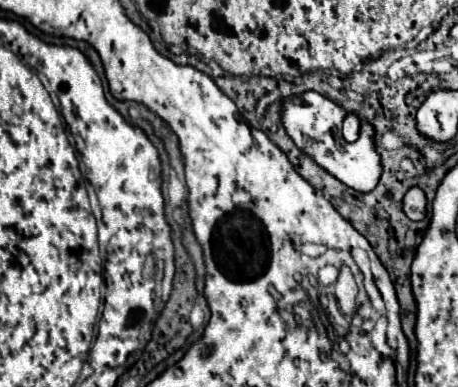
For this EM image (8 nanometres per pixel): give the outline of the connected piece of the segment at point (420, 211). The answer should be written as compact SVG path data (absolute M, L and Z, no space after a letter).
M413 185L413 187L409 187L407 195L409 195L409 213L407 213L407 217L411 221L421 221L425 217L425 205L427 205L423 189Z

